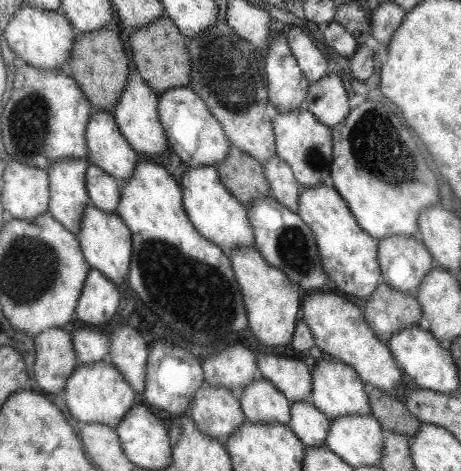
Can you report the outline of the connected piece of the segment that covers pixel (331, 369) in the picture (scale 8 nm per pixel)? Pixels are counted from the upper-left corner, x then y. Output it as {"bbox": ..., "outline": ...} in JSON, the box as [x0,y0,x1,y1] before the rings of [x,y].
{"bbox":[310,360,371,421],"outline":[[[321,360],[315,364],[311,378],[313,388],[310,393],[310,403],[319,409],[319,412],[326,413],[331,421],[343,415],[371,414],[371,404],[367,396],[368,388],[349,365],[341,361]]]}

